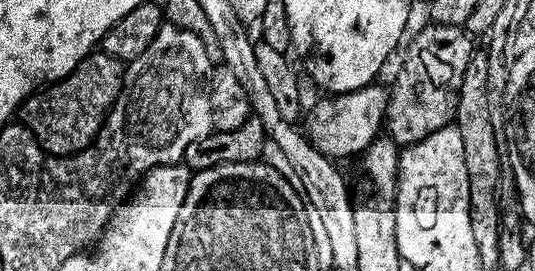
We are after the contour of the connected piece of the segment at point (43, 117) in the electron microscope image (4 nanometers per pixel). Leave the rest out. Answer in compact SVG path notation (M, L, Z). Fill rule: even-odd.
M96 52L77 69L76 73L69 74L61 82L51 83L47 87L47 94L29 97L23 103L23 123L35 134L45 153L67 156L95 143L104 121L117 109L125 93L124 70L125 63L119 62L109 54Z

